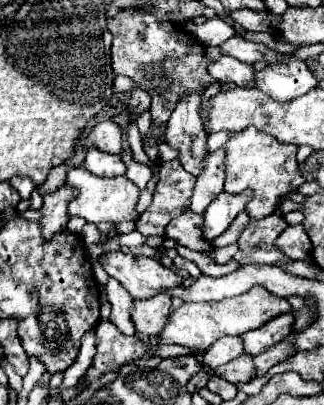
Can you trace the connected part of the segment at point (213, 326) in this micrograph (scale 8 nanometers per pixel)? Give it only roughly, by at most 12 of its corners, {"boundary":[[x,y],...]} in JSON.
{"boundary":[[262,286],[220,302],[186,302],[160,344],[206,352],[292,312]]}

